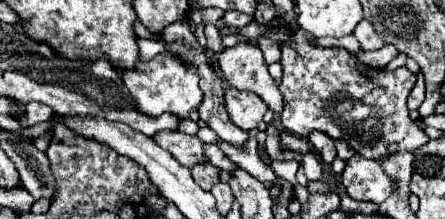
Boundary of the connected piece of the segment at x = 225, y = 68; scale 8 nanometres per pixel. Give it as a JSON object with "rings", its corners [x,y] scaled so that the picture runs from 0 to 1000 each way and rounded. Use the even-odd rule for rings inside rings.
{"rings":[[[537,196],[533,215],[492,242],[492,315],[515,397],[582,434],[618,525],[631,525],[636,434],[627,434],[622,379],[604,342],[600,288],[578,205]]]}

